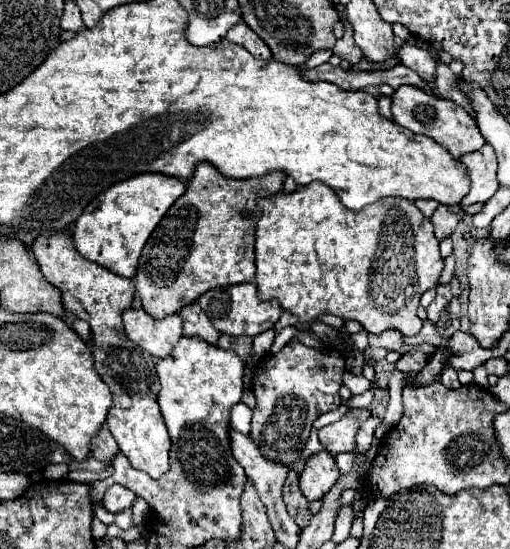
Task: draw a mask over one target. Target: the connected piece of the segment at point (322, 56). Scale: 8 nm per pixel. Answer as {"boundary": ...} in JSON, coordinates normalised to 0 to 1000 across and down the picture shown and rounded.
{"boundary":[[[622,91],[622,95],[598,113],[598,120],[602,120],[602,124],[618,124],[618,120],[625,120],[625,117],[633,117],[633,113],[645,113],[649,102],[653,102],[649,91]]]}

